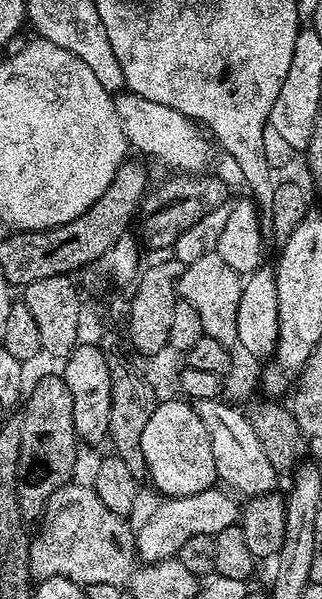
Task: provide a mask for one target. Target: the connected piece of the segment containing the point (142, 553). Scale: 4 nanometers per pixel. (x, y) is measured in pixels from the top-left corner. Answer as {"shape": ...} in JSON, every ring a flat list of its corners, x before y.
{"shape":[[212,489,193,493,189,497,177,497,176,499,164,498,156,506,155,510,140,522,135,531,135,549,138,558,144,564,154,565,162,563,165,559,178,556,181,545,189,541,189,537,201,537,202,535,216,535,221,529,234,527,240,522,241,507,235,504,226,490]]}

